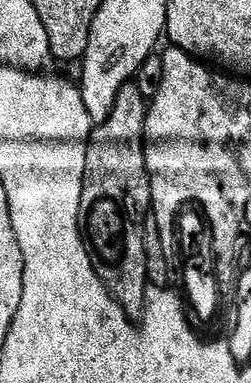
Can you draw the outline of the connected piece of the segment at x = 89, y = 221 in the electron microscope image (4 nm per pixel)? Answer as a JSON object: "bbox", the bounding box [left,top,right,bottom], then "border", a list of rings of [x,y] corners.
{"bbox":[78,87,151,319],"border":[[[127,87],[120,91],[112,109],[112,115],[104,124],[97,126],[90,134],[90,144],[86,146],[86,178],[80,199],[78,226],[82,228],[82,239],[86,250],[90,252],[92,267],[96,275],[108,287],[108,291],[118,301],[126,316],[131,319],[141,318],[146,311],[148,300],[148,278],[146,275],[146,223],[151,212],[150,172],[146,169],[146,111],[147,98],[137,88]]]}

